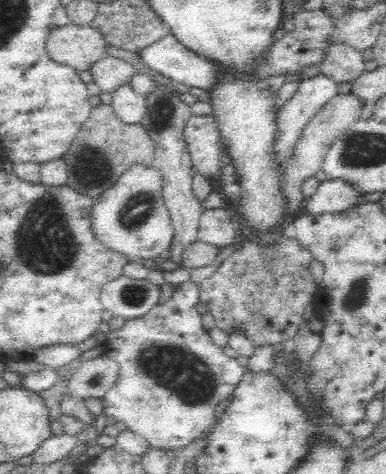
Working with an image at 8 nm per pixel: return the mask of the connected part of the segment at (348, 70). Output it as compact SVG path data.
M335 46L327 54L327 60L323 62L320 72L337 84L353 82L366 71L365 63L362 54L350 46Z

